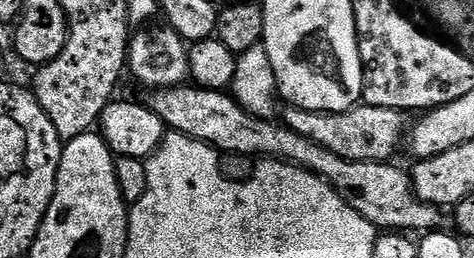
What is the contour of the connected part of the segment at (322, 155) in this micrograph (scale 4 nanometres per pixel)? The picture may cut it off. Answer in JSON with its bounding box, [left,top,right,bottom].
[149,85,443,233]

